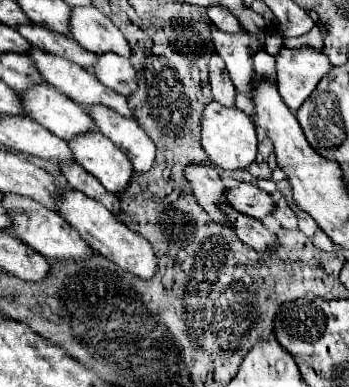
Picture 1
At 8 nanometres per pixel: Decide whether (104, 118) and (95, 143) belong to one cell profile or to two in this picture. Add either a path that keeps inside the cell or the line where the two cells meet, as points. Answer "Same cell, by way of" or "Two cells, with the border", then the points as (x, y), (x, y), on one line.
Two cells, with the border (97, 131), (101, 132), (107, 139), (110, 139), (127, 155), (136, 172)

